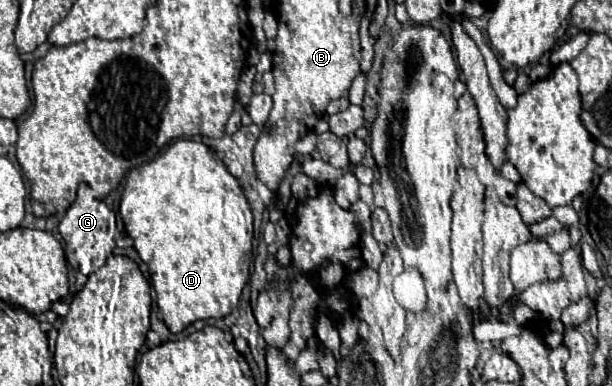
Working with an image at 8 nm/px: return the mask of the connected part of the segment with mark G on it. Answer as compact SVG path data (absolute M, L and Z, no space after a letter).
M82 183L78 187L78 199L68 207L64 219L58 223L58 231L62 235L65 255L68 264L75 269L90 275L94 271L98 271L100 267L104 267L106 259L114 253L116 243L114 243L114 235L116 235L116 215L106 205L104 201L96 199L92 195L92 189Z

